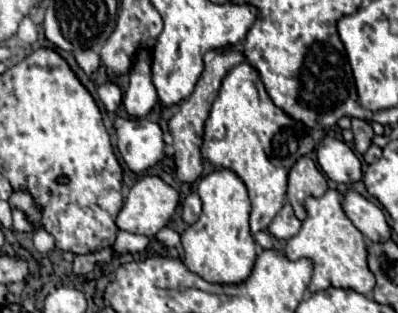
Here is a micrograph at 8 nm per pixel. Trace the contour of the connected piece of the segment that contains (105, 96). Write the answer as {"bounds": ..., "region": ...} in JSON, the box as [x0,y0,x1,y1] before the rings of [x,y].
{"bounds":[98,83,122,111],"region":[[[104,83],[98,87],[98,97],[100,101],[104,103],[104,107],[108,111],[116,111],[116,107],[120,105],[122,101],[122,93],[120,93],[120,87],[114,85],[114,83]]]}

